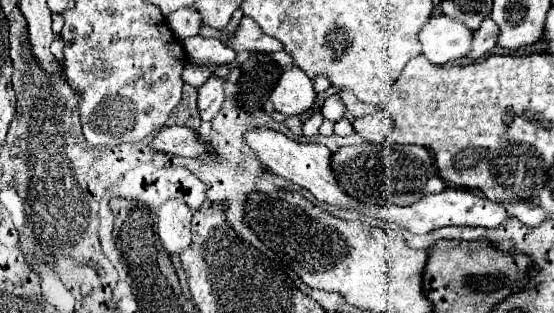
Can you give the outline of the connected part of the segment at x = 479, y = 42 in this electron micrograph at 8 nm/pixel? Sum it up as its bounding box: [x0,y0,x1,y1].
[468,17,500,59]

